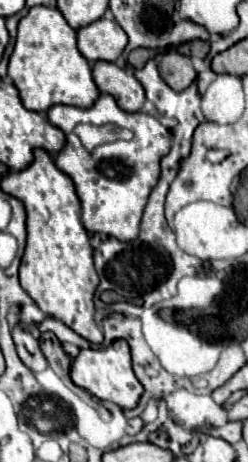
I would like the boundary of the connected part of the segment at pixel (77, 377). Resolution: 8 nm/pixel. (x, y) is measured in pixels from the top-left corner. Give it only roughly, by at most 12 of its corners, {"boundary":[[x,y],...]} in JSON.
{"boundary":[[130,347],[80,349],[70,377],[78,387],[122,409],[144,391]]}

